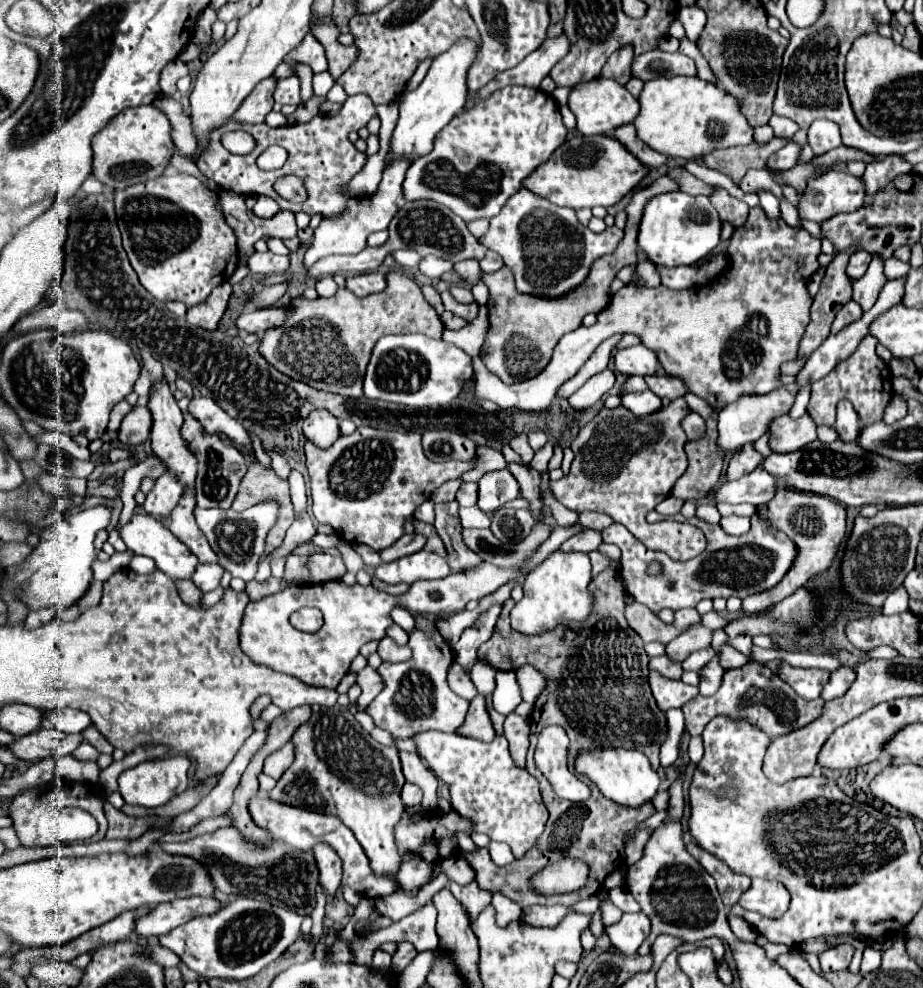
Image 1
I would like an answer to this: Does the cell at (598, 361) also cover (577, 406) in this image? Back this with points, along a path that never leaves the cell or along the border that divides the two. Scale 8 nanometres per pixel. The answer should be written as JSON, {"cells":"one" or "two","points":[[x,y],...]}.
{"cells":"two","points":[[567,399],[576,390],[579,390],[592,376],[607,369]]}

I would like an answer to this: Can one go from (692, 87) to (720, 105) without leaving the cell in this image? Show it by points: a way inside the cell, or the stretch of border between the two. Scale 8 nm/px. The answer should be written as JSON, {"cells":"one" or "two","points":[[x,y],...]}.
{"cells":"one","points":[[704,100]]}

